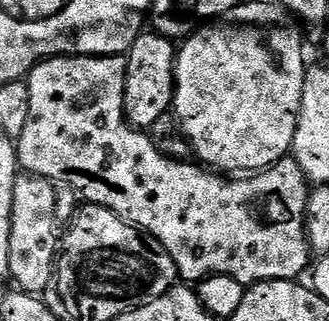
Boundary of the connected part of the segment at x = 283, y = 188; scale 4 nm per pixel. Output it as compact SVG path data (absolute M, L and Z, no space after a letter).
M63 55L43 59L30 70L28 84L30 86L30 106L28 107L28 127L24 127L24 135L16 139L18 146L18 164L27 174L36 177L46 177L55 183L63 181L71 185L76 192L82 193L82 201L91 205L99 205L108 211L112 211L117 217L123 217L125 221L137 227L143 234L149 235L155 241L166 248L168 255L178 268L179 278L186 283L197 283L205 277L216 275L229 275L244 286L257 285L259 281L293 281L301 278L301 273L311 268L312 254L310 240L306 238L306 204L310 198L311 186L306 180L304 171L292 159L278 161L269 169L263 169L253 175L246 175L239 179L237 176L226 176L217 171L211 171L198 163L190 161L173 161L164 156L154 146L149 132L134 128L126 119L124 111L124 83L126 82L125 56L112 57L84 57L81 55Z

